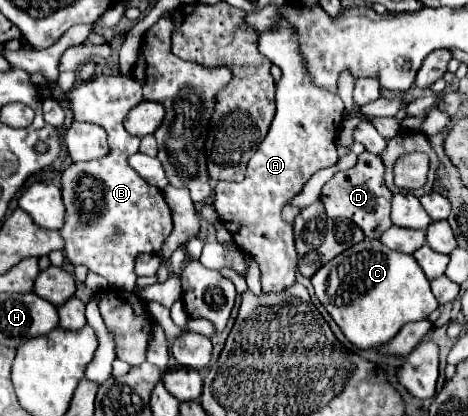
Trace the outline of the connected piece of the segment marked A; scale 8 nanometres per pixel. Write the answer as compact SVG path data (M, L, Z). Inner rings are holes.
M279 16L277 24L259 36L259 52L283 70L277 82L277 114L265 140L249 160L245 180L239 184L217 182L213 206L237 248L257 260L263 294L281 294L295 284L297 272L293 226L281 218L281 208L303 190L305 182L317 170L333 166L339 160L335 142L345 118L345 106L337 94L313 84L303 64L305 58L299 54L297 32L287 18Z

